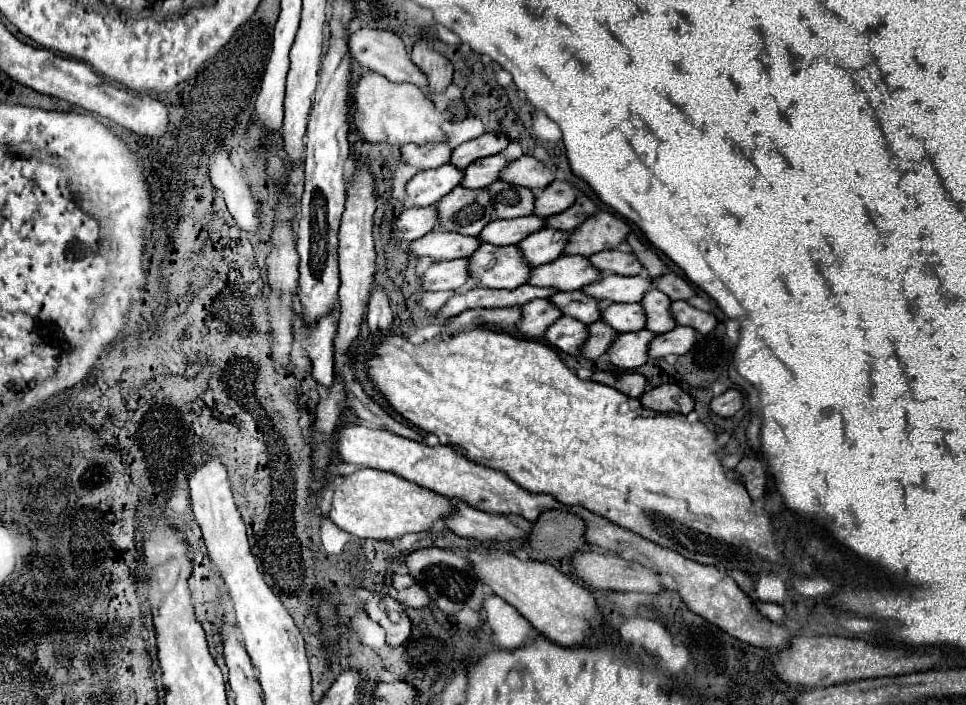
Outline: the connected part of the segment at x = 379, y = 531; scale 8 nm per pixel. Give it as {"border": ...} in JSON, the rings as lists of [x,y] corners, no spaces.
{"border":[[[374,468],[358,470],[336,486],[332,510],[328,518],[338,524],[344,532],[358,538],[374,540],[394,540],[412,532],[426,532],[434,522],[448,518],[456,510],[454,502],[446,496],[430,492],[414,482],[392,472],[382,472]]]}

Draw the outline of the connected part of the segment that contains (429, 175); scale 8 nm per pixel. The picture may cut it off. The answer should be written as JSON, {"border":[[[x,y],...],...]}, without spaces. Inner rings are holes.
{"border":[[[450,164],[434,170],[420,170],[406,184],[406,198],[402,200],[402,206],[432,206],[434,202],[438,202],[438,198],[442,198],[442,194],[454,190],[460,184],[462,176],[464,172]]]}

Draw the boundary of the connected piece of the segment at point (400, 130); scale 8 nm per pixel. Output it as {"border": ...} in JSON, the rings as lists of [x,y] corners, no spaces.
{"border":[[[366,70],[362,80],[354,88],[356,102],[356,128],[366,142],[388,142],[388,144],[416,144],[424,146],[430,142],[446,142],[448,134],[442,130],[444,122],[452,120],[452,114],[438,110],[432,98],[414,84],[396,84],[388,78]]]}

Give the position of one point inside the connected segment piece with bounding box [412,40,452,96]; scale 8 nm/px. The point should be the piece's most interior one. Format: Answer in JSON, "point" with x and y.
{"point":[438,68]}

